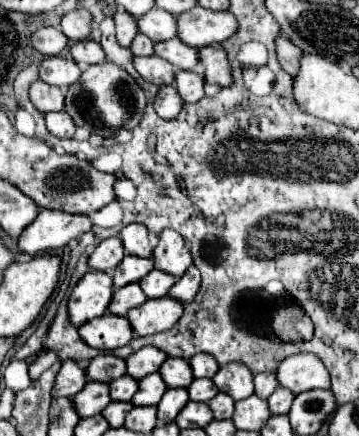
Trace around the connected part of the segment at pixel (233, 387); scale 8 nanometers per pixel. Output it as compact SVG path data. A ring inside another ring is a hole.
M229 363L221 367L219 373L213 377L213 383L219 391L227 393L235 401L253 395L253 373L249 373L243 363Z

